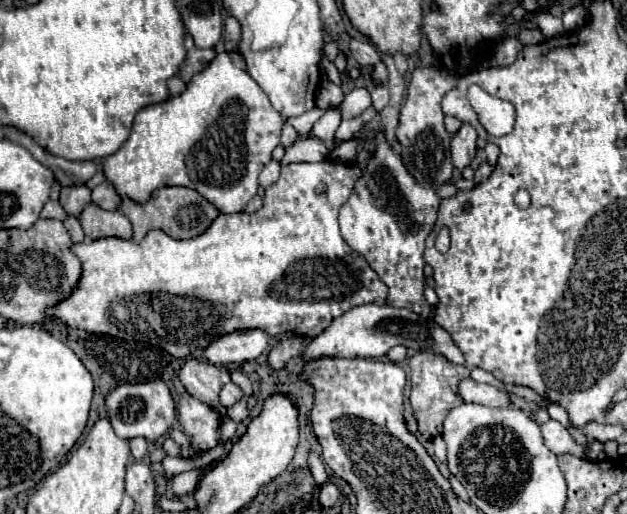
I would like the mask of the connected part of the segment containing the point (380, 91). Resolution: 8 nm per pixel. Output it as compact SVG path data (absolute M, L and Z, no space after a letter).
M377 83L377 85L371 89L371 99L373 99L373 107L375 107L377 111L381 111L381 109L387 105L387 101L389 101L389 89L387 89L387 85Z

